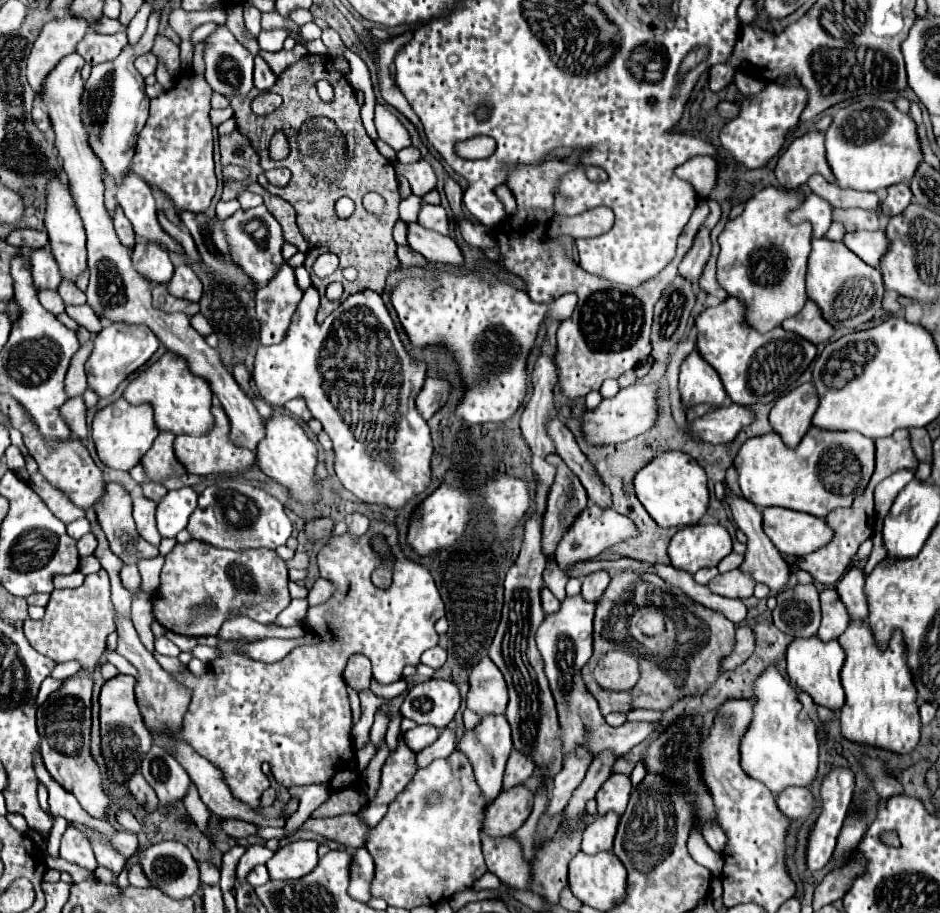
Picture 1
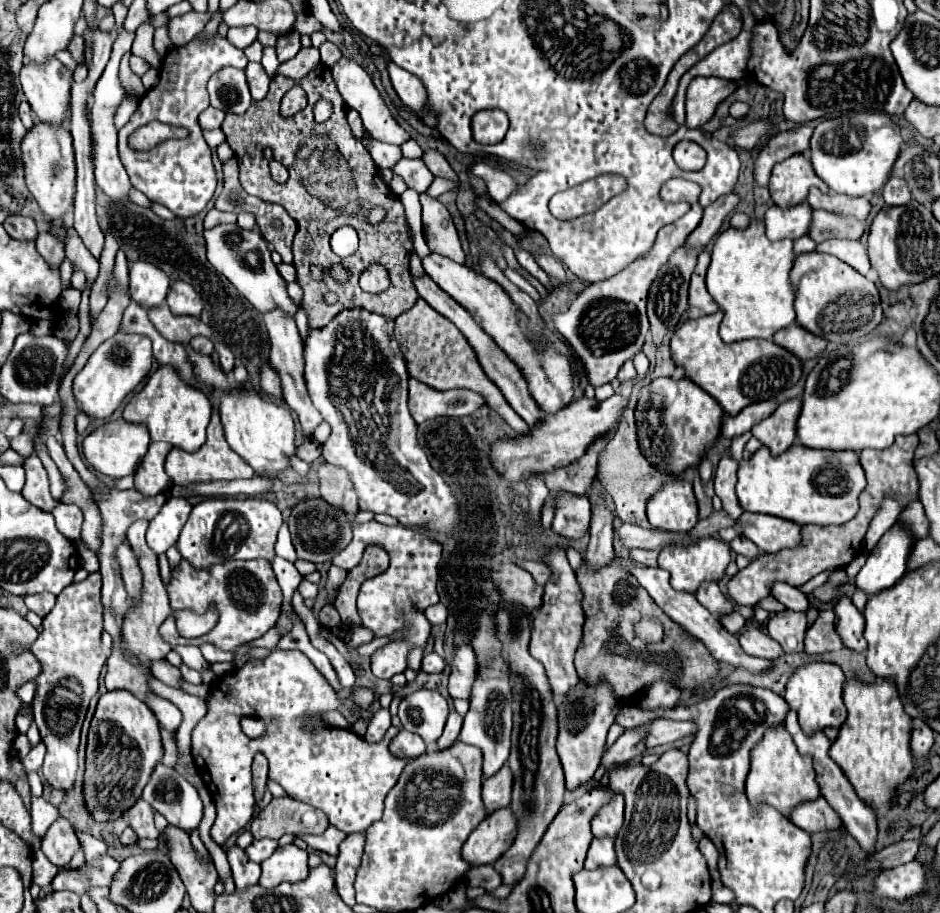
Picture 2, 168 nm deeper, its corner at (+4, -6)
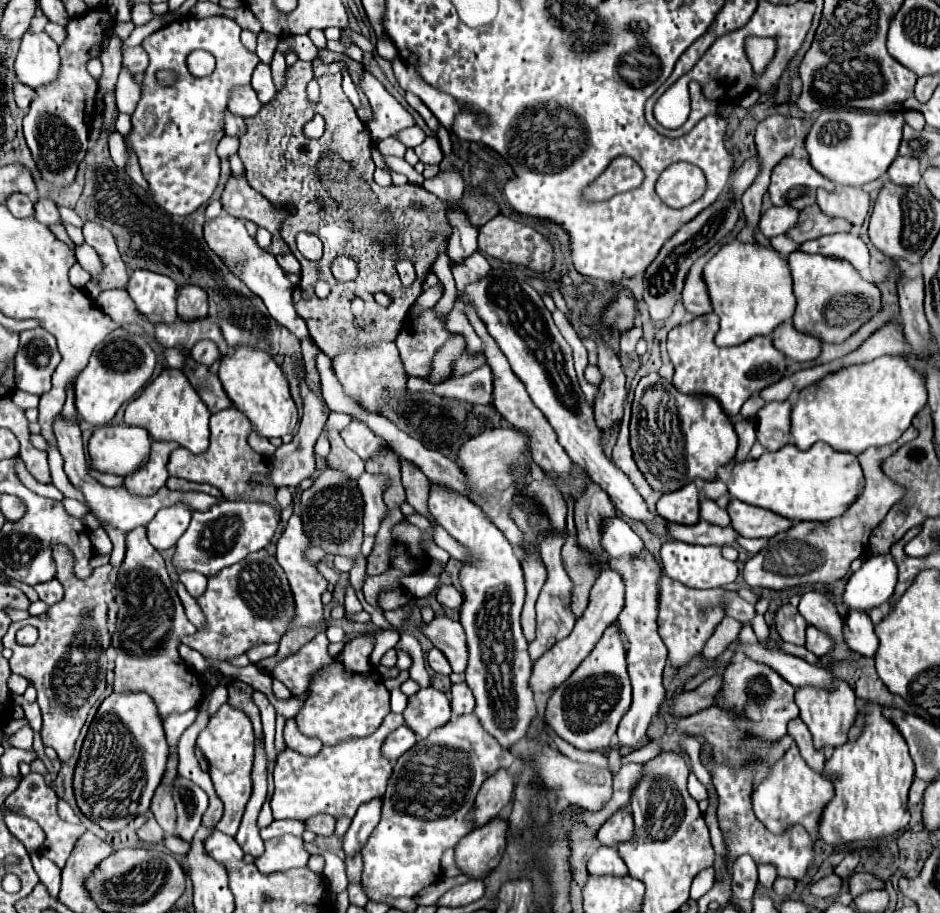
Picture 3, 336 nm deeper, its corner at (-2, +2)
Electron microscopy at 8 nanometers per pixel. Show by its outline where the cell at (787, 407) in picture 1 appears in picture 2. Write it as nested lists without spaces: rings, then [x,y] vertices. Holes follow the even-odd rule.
[[[789,399],[777,407],[773,415],[759,421],[751,433],[757,437],[771,455],[781,455],[787,451],[795,441],[795,425],[797,425],[797,411],[801,411],[799,399]]]

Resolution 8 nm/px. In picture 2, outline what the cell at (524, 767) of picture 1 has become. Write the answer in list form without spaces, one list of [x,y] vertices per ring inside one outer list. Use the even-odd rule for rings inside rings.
[[[509,765],[501,767],[493,777],[483,781],[483,805],[487,813],[509,807],[511,787],[513,787],[513,775],[509,771]]]

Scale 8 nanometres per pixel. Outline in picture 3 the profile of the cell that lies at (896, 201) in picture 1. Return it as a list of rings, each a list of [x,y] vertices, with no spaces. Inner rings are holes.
[[[897,157],[891,163],[887,175],[895,185],[915,185],[921,181],[919,161],[911,159],[911,157]]]

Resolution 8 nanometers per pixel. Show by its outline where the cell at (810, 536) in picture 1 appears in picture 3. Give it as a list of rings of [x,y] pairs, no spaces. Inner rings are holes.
[[[731,499],[729,507],[731,527],[743,537],[775,537],[781,531],[787,531],[793,523],[787,517],[781,517],[769,509],[761,509],[737,499]]]

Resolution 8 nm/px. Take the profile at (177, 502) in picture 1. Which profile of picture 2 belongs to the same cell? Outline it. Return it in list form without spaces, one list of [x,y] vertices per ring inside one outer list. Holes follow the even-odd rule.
[[[171,497],[161,507],[161,511],[149,521],[147,529],[147,545],[157,553],[165,553],[171,545],[175,545],[181,527],[185,525],[191,513],[191,505],[183,497]]]

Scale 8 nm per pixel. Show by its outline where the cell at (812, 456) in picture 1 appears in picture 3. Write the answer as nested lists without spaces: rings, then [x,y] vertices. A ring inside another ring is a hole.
[[[815,443],[807,451],[785,445],[779,451],[765,451],[759,459],[745,459],[733,467],[733,483],[727,485],[731,497],[799,521],[829,521],[859,497],[863,491],[863,471],[855,455],[835,451],[827,443]]]

